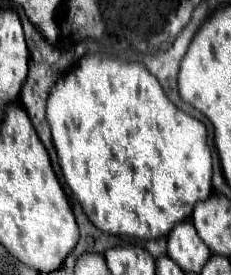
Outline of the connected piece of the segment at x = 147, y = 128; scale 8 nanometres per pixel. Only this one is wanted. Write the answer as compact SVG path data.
M86 55L56 83L46 111L62 175L88 219L100 231L136 239L166 237L176 223L192 215L196 201L210 197L212 157L206 145L206 127L180 111L144 65L106 55Z

